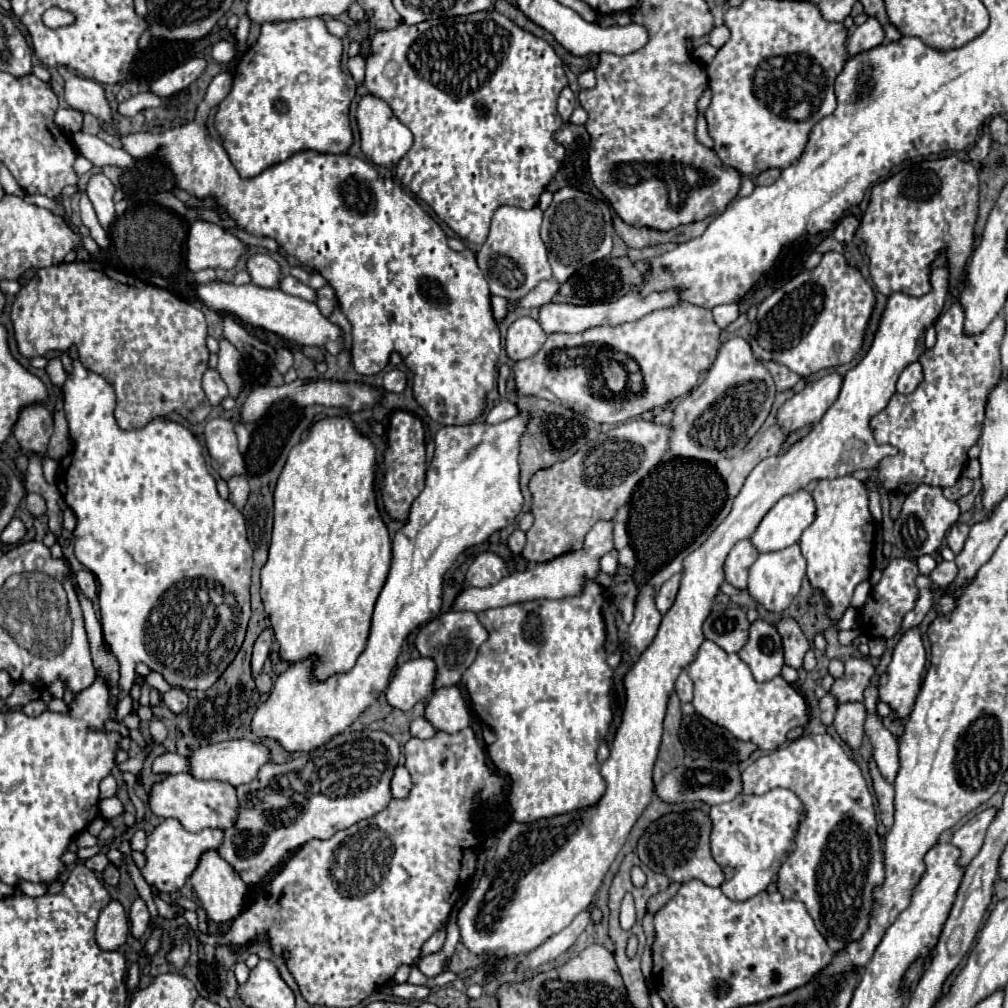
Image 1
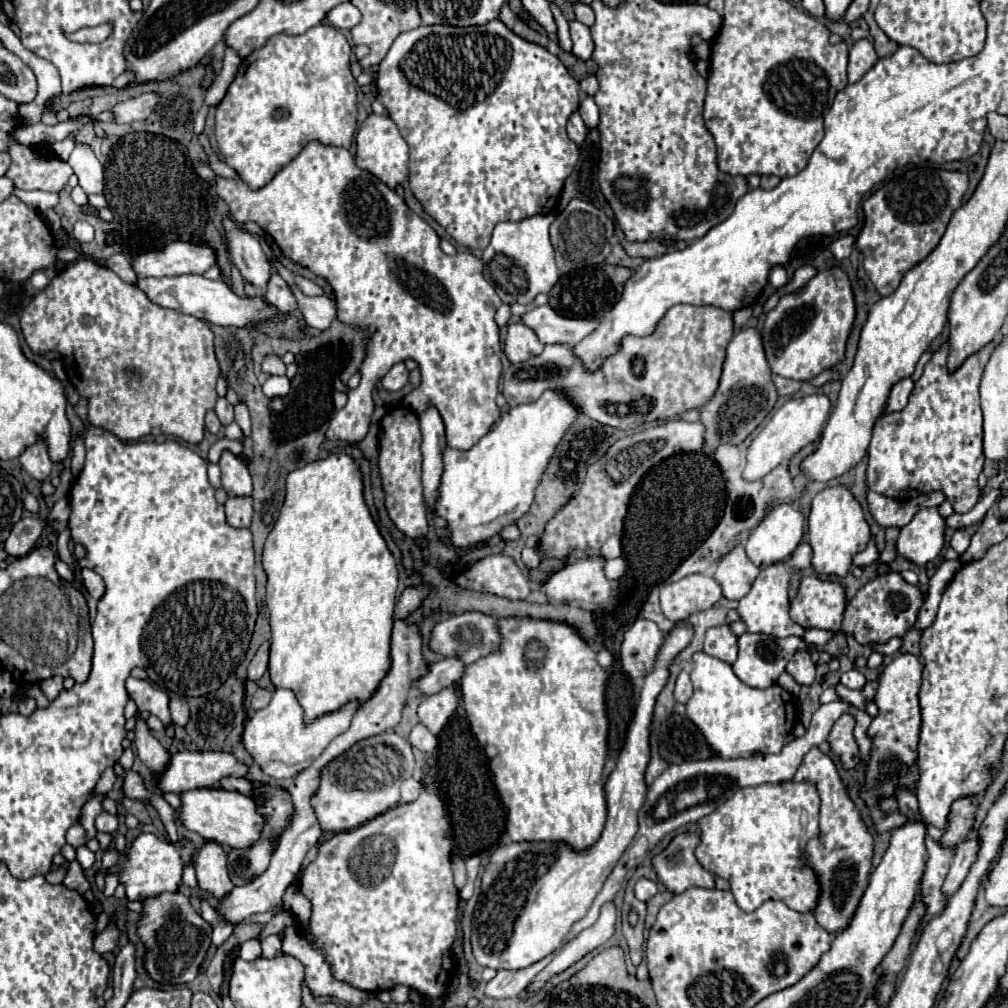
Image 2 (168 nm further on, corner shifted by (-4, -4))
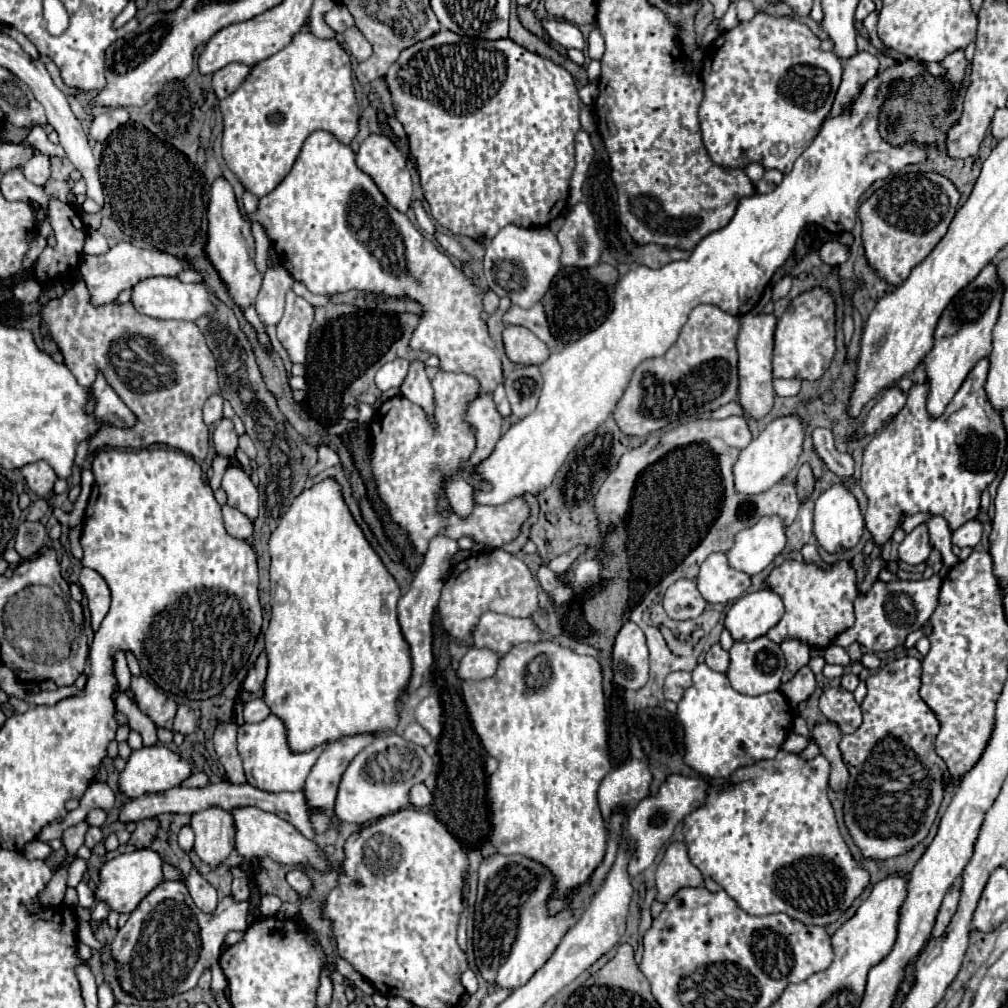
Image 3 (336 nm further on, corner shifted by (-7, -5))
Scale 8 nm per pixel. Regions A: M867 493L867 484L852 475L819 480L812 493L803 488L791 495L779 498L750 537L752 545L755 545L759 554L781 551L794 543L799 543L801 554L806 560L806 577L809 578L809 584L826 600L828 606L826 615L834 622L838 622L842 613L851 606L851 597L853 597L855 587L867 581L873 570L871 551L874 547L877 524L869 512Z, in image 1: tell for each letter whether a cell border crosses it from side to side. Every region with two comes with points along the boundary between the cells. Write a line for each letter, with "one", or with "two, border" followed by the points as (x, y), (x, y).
A: two, border (812, 493), (811, 496), (815, 505), (814, 519), (800, 535), (798, 541)

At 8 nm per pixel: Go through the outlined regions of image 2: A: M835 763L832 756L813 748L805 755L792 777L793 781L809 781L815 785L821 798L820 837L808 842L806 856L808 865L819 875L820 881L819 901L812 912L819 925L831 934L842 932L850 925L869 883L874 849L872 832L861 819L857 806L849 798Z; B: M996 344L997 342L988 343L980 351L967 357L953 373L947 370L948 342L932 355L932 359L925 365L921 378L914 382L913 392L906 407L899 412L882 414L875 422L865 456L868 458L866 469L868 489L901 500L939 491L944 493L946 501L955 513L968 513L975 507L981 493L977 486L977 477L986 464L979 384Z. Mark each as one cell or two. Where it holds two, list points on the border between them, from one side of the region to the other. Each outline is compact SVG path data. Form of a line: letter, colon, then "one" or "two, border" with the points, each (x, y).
A: one
B: one

